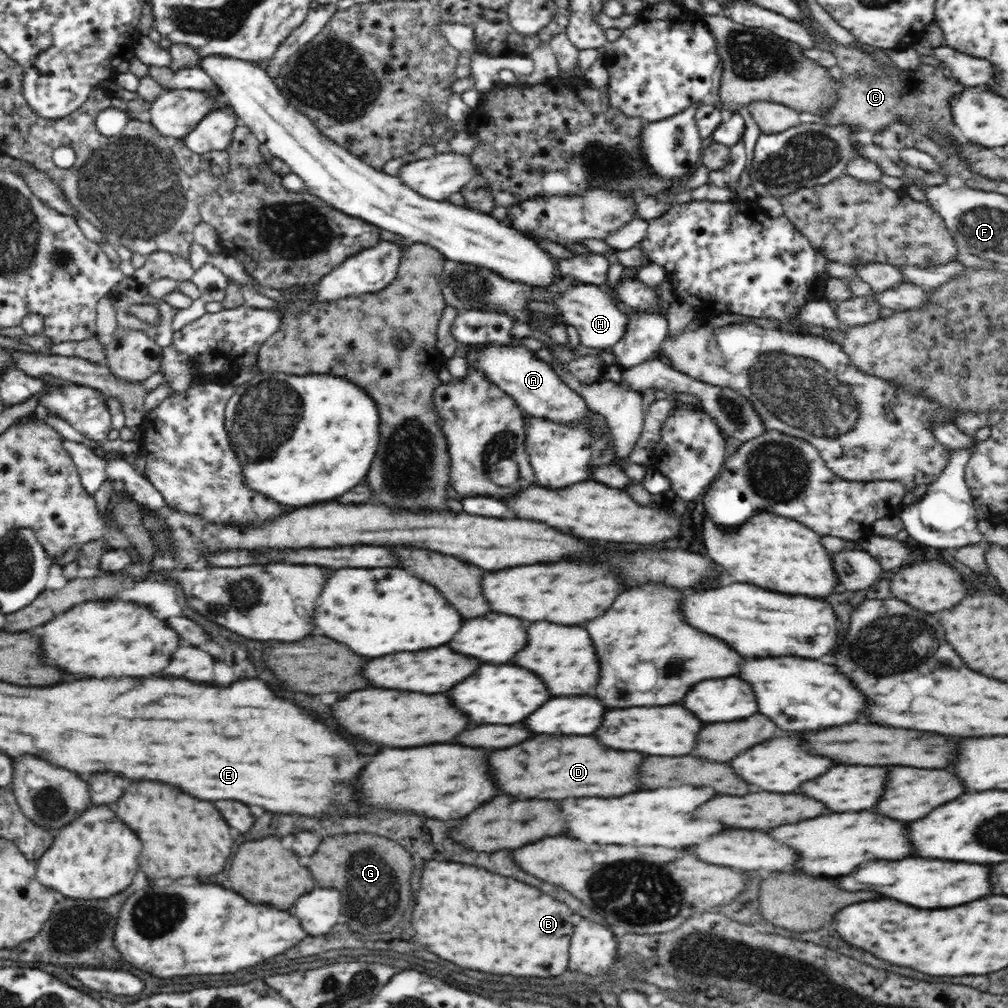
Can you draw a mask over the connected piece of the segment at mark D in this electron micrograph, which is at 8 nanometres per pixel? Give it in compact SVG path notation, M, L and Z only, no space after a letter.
M536 736L534 740L492 756L498 784L506 792L540 800L562 800L566 796L622 796L622 792L638 792L634 768L638 768L642 760L644 756L638 752L602 748L594 736Z

